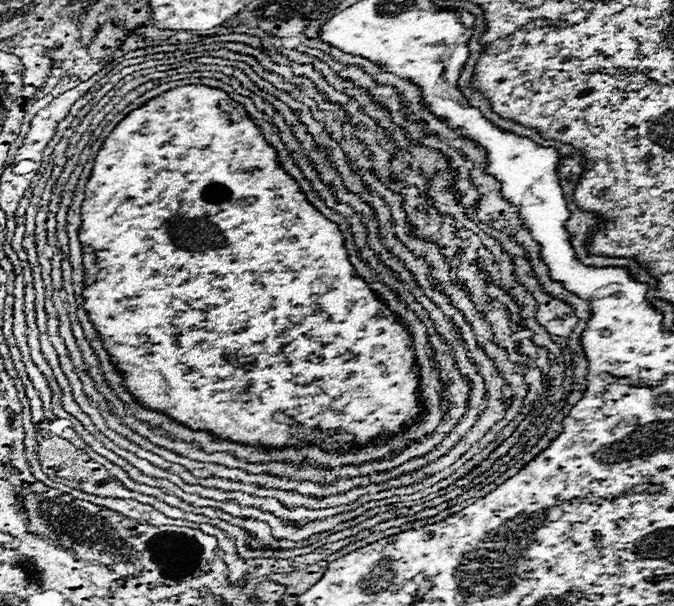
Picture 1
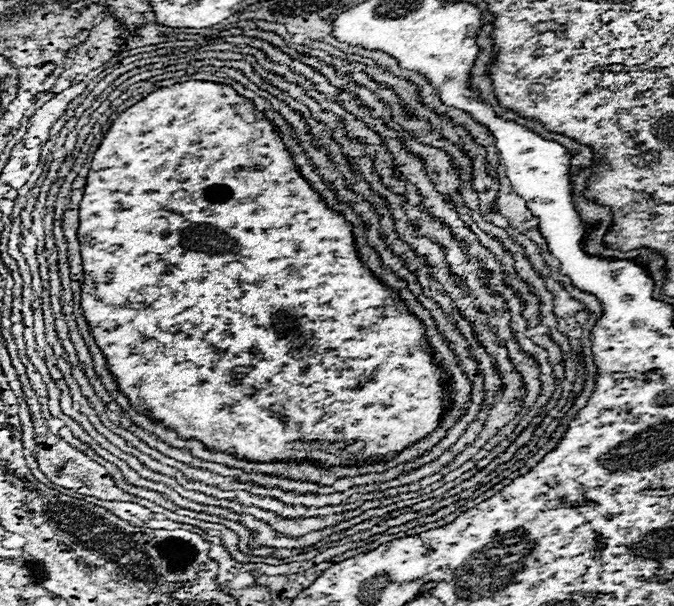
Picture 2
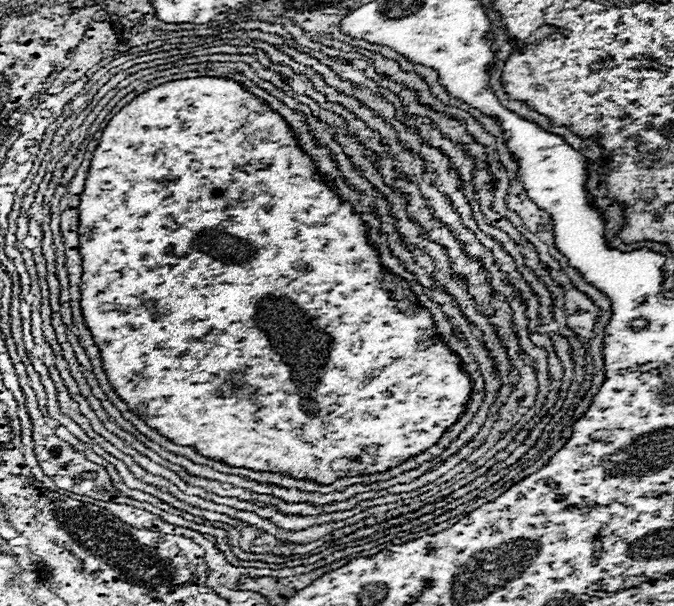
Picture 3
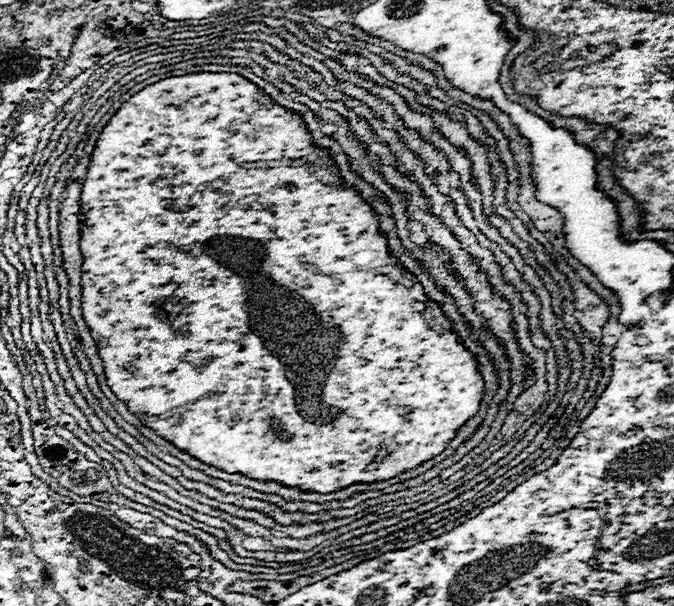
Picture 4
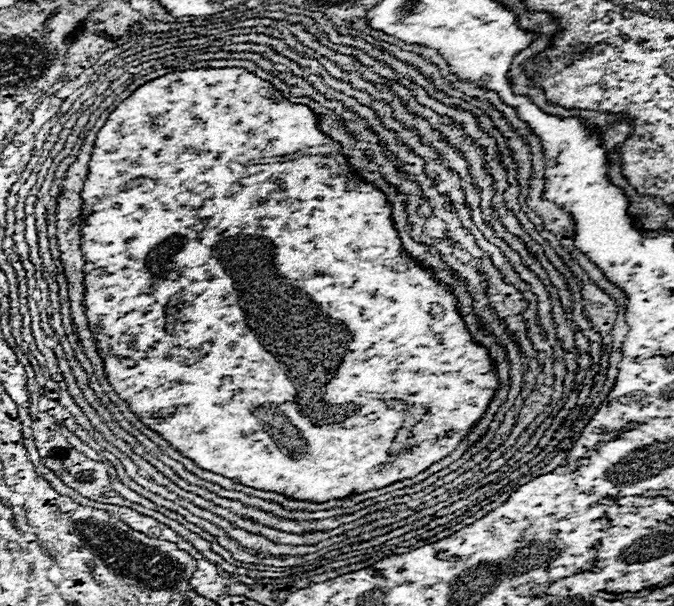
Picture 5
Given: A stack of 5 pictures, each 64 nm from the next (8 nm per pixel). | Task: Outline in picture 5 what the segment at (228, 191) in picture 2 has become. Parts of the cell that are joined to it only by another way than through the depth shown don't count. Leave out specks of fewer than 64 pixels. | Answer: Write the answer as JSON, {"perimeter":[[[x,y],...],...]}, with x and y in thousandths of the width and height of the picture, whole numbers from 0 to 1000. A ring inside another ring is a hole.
{"perimeter":[[[362,112],[255,119],[208,142],[190,158],[145,218],[122,310],[122,353],[125,512],[154,594],[157,624],[169,647],[223,710],[234,713],[270,752],[288,759],[291,769],[303,776],[365,802],[466,828],[513,822],[522,812],[561,809],[582,795],[611,789],[665,752],[697,703],[721,680],[739,640],[739,620],[730,617],[730,594],[721,574],[703,568],[691,548],[674,488],[596,416],[570,320],[552,304],[537,300],[534,290],[519,287],[504,238],[472,215],[466,185],[457,175],[430,172],[398,135]],[[433,215],[448,215],[448,224],[463,224],[469,254],[404,274],[356,271],[404,257],[427,261],[427,251],[415,244],[421,241],[421,228],[401,228],[401,221],[433,221]]]}

